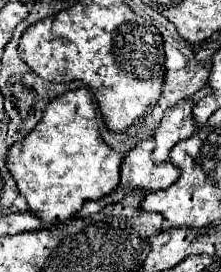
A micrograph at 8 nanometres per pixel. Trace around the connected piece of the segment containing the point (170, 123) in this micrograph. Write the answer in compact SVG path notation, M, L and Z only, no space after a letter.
M185 99L185 101L179 101L175 107L165 111L163 121L153 135L153 139L155 139L153 150L155 163L160 164L167 160L169 151L175 143L179 143L179 141L183 141L195 133L197 125L193 121L193 105L195 105L193 99Z

